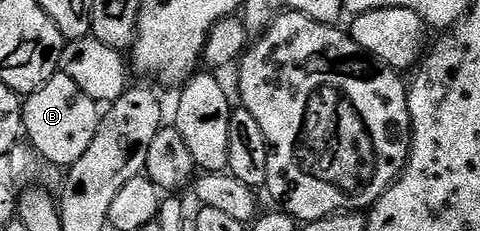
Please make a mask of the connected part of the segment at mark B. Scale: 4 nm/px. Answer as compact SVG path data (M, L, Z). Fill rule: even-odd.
M56 72L36 93L30 94L23 101L23 131L30 148L40 158L43 157L51 165L70 167L89 151L89 143L93 143L93 135L97 135L100 106L73 79Z

